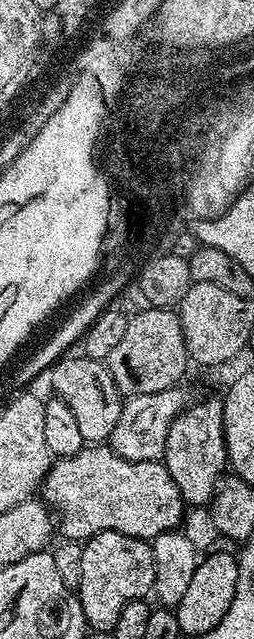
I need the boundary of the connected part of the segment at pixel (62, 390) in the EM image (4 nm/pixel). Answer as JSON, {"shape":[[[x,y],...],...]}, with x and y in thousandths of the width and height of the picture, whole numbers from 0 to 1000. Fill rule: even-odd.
{"shape":[[[327,554],[283,556],[256,556],[205,570],[197,587],[205,585],[205,607],[220,612],[209,615],[260,634],[276,648],[291,648],[335,692],[421,690],[488,640],[480,615],[398,565],[350,563]]]}

